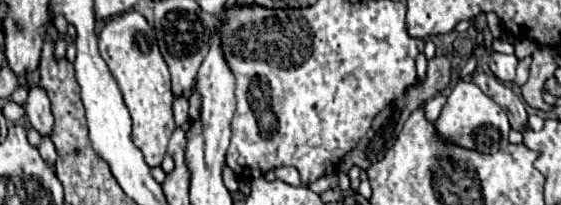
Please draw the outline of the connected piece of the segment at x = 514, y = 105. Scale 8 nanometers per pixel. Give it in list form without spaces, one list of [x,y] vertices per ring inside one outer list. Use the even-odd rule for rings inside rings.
[[[475,73],[473,75],[473,83],[477,83],[483,93],[487,93],[509,117],[509,125],[515,131],[525,131],[527,127],[527,111],[525,111],[525,103],[519,95],[513,93],[511,87],[507,87],[503,81],[499,81],[493,75],[483,75],[483,73]]]

